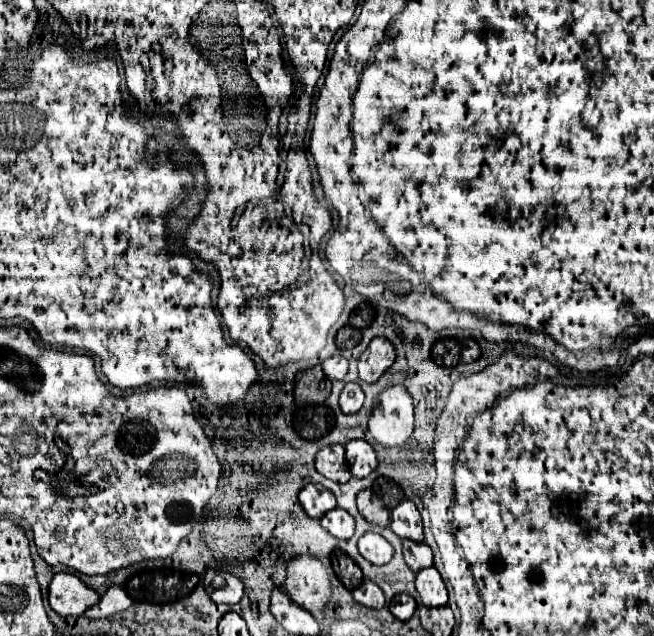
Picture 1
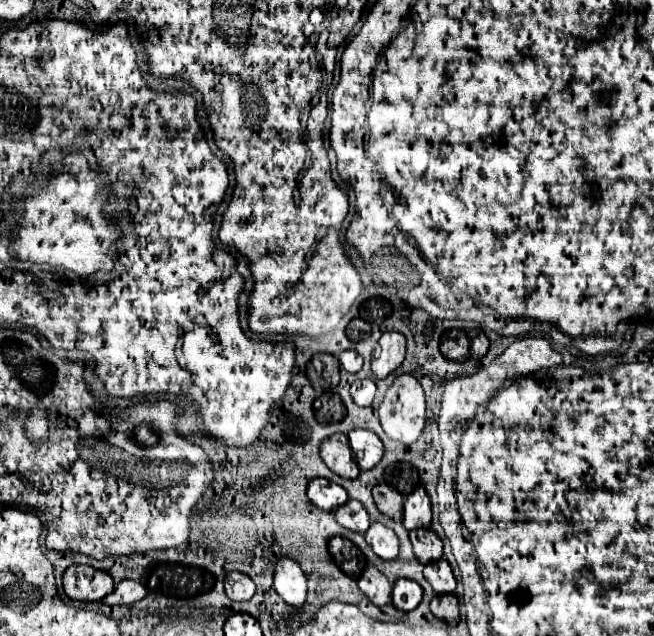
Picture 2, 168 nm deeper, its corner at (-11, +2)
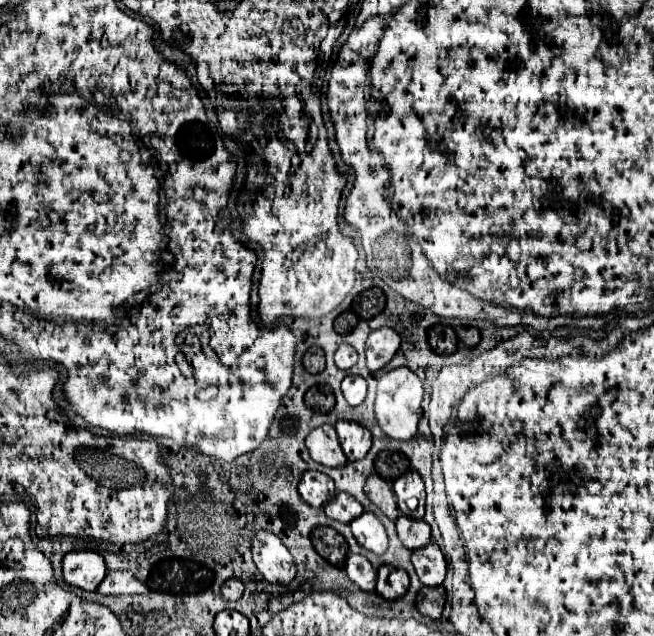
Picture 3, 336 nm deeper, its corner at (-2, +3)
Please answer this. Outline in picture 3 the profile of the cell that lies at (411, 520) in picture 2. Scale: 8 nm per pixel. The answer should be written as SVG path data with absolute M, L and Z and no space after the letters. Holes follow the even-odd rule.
M407 471L395 481L395 495L399 501L399 511L413 519L423 519L425 513L425 487L417 471Z

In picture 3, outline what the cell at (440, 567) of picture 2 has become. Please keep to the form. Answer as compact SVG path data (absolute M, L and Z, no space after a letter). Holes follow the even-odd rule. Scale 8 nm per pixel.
M429 543L423 549L415 549L411 555L411 563L423 585L441 585L445 581L447 563L439 545Z

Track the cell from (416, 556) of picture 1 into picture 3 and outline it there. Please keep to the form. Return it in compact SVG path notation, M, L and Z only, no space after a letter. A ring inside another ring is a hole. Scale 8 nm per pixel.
M399 517L397 521L397 533L399 533L399 539L401 543L407 547L407 549L421 549L423 545L427 545L429 541L429 535L431 535L431 529L429 525L419 519L419 521L411 521L411 517Z

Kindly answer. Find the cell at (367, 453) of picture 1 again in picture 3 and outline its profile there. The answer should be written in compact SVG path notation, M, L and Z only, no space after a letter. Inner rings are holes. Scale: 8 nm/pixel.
M339 421L335 429L349 461L359 461L367 455L371 449L371 433L367 427L353 421Z

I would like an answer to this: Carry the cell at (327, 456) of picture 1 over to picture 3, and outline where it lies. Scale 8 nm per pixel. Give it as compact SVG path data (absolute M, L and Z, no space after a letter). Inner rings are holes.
M321 425L317 429L313 429L307 439L305 445L309 449L309 455L327 467L341 467L347 463L347 457L339 445L337 433L333 425Z

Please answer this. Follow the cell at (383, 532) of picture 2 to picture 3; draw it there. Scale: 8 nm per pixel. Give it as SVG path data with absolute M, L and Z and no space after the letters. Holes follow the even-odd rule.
M363 513L355 521L351 521L353 537L357 543L377 555L381 555L387 549L387 533L383 523L373 513Z

